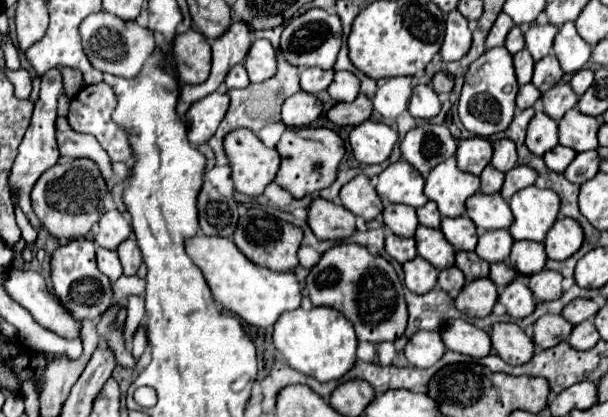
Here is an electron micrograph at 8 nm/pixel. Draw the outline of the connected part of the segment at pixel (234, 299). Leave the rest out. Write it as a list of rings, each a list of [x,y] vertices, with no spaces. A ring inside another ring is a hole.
[[[196,235],[186,241],[186,253],[202,269],[214,299],[220,301],[224,309],[236,313],[248,325],[262,329],[272,327],[282,313],[298,309],[302,303],[302,289],[294,271],[276,273],[248,261],[232,239]]]

